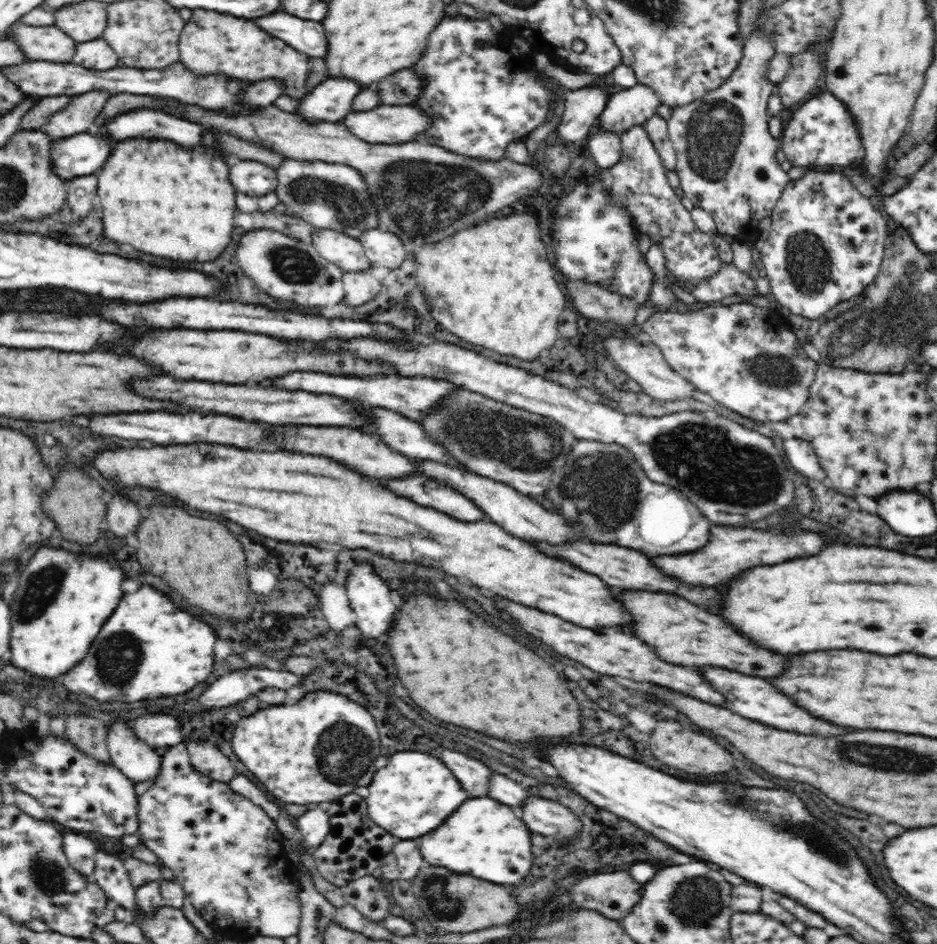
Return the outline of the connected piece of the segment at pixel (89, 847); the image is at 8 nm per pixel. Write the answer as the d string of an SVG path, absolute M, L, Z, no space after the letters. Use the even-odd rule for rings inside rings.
M66 834L63 836L62 846L70 866L81 872L81 876L91 879L95 866L94 854L100 844L94 844L90 838L78 834Z

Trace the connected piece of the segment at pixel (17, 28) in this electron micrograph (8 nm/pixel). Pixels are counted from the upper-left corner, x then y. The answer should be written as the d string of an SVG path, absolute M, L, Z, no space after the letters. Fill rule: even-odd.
M14 23L2 39L14 39L30 61L71 62L77 42L56 25Z

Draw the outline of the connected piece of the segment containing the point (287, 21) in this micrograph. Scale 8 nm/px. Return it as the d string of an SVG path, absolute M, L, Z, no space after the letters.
M284 11L256 17L253 20L264 32L282 39L292 48L309 57L323 58L327 55L327 40L321 22L302 19Z

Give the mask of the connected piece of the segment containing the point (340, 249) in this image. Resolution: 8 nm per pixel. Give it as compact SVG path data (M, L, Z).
M314 227L311 242L324 259L334 263L344 273L366 272L372 267L362 243L347 234Z

